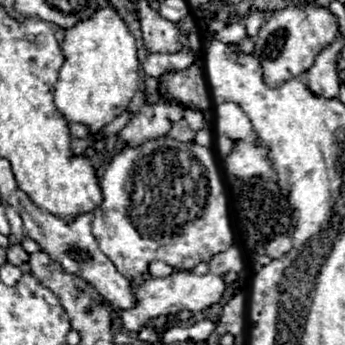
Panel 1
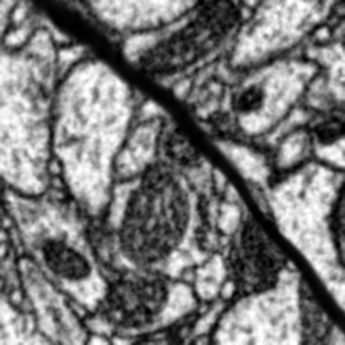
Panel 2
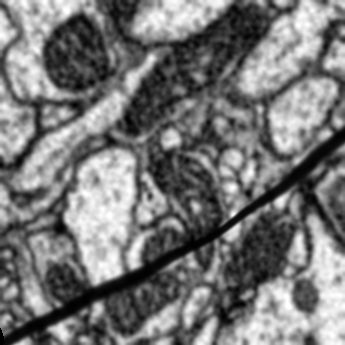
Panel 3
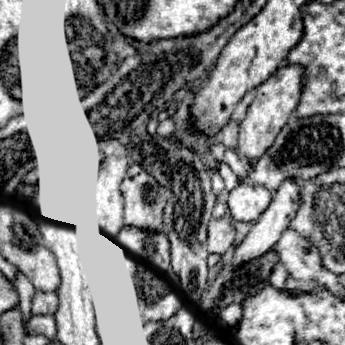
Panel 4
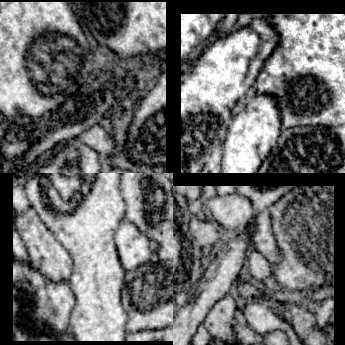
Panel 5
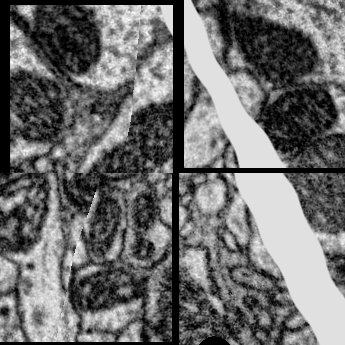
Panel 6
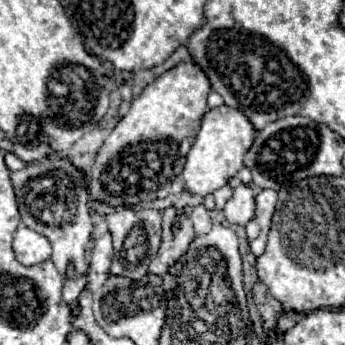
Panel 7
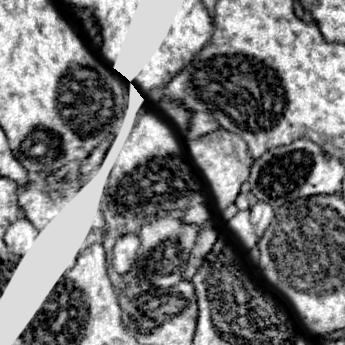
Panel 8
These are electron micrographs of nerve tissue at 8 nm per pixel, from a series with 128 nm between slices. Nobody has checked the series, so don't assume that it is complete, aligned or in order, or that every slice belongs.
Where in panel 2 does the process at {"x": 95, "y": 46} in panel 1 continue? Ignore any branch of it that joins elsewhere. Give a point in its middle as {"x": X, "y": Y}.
{"x": 92, "y": 112}

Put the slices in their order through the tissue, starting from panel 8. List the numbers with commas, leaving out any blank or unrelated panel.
8, 7, 6, 5, 4, 3, 2, 1

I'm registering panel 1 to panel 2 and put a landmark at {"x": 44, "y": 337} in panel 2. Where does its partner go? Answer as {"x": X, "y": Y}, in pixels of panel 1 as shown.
{"x": 50, "y": 320}

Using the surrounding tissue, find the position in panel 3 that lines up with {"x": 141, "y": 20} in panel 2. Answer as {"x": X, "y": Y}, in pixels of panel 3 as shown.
{"x": 175, "y": 21}

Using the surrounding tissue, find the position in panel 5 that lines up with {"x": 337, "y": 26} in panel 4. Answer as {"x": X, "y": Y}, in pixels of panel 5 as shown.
{"x": 332, "y": 36}

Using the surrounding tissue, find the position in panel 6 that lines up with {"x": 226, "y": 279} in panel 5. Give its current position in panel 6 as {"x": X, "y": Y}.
{"x": 213, "y": 258}

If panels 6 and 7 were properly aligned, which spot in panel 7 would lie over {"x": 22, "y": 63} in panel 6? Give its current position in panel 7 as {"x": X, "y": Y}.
{"x": 61, "y": 32}

